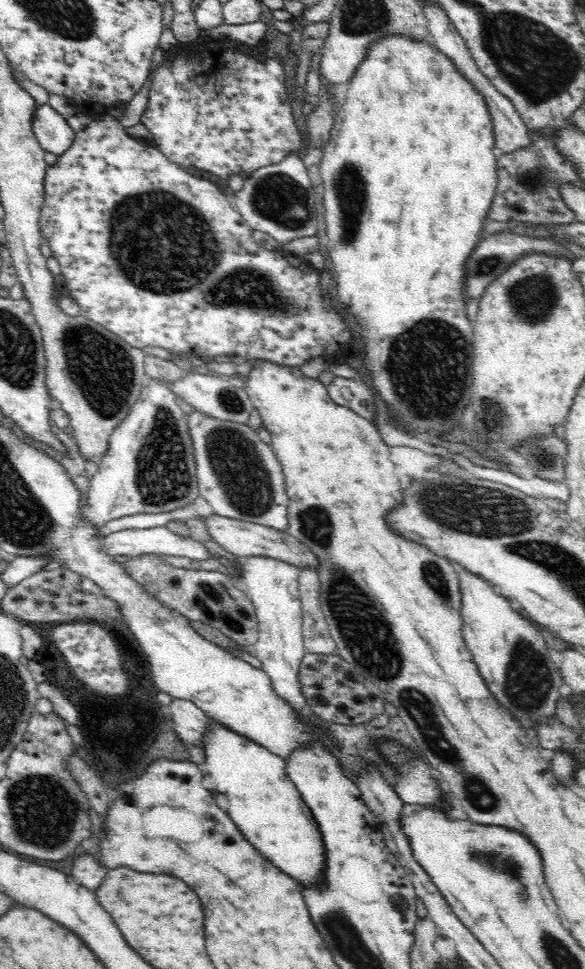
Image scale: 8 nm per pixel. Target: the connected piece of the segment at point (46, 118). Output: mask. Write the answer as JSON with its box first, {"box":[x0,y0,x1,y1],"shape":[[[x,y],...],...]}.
{"box":[31,105,73,152],"shape":[[[37,105],[31,127],[36,142],[45,152],[66,152],[68,144],[71,144],[73,129],[53,105]]]}

